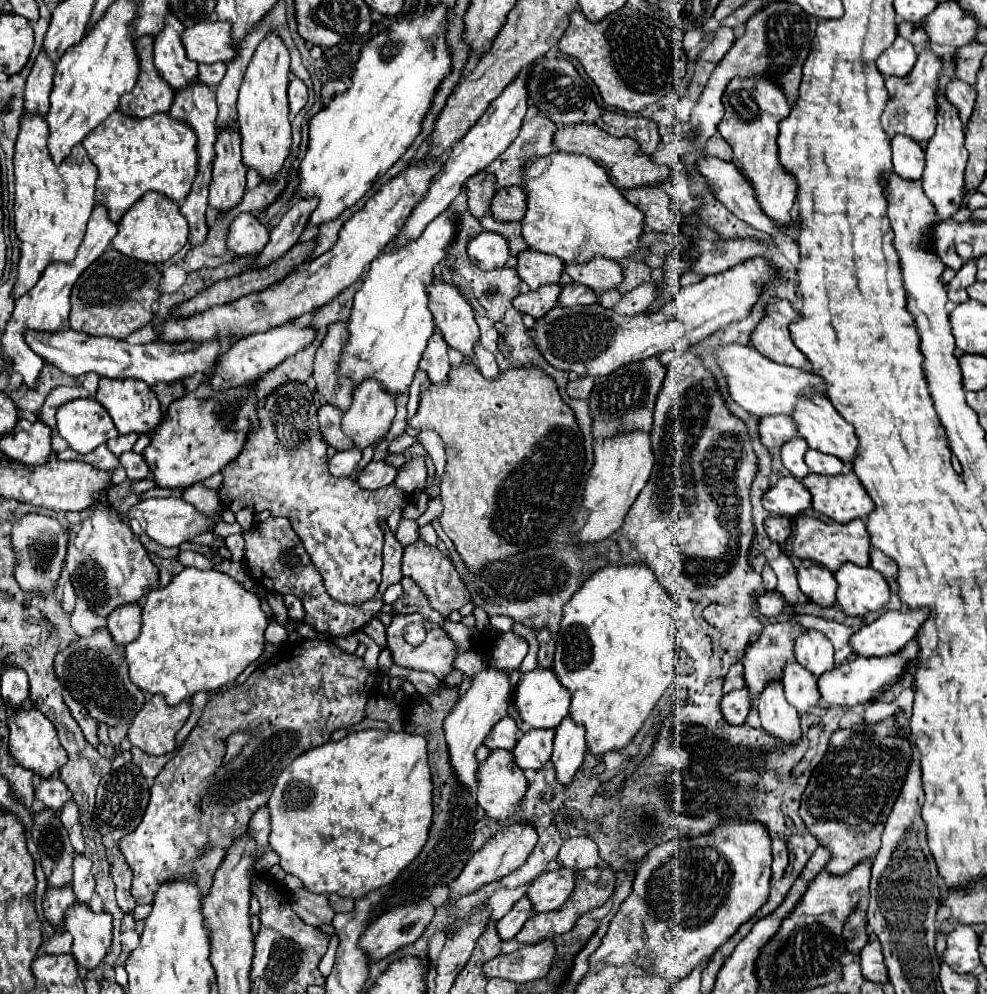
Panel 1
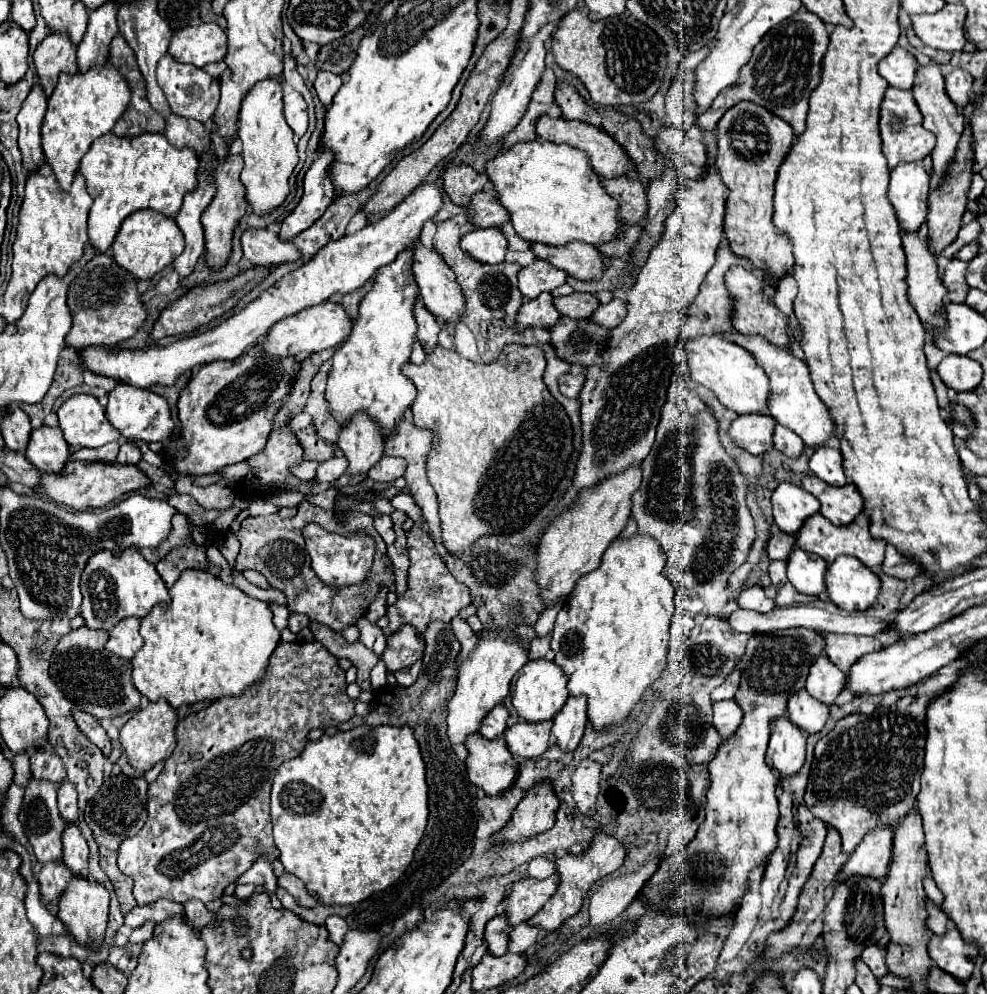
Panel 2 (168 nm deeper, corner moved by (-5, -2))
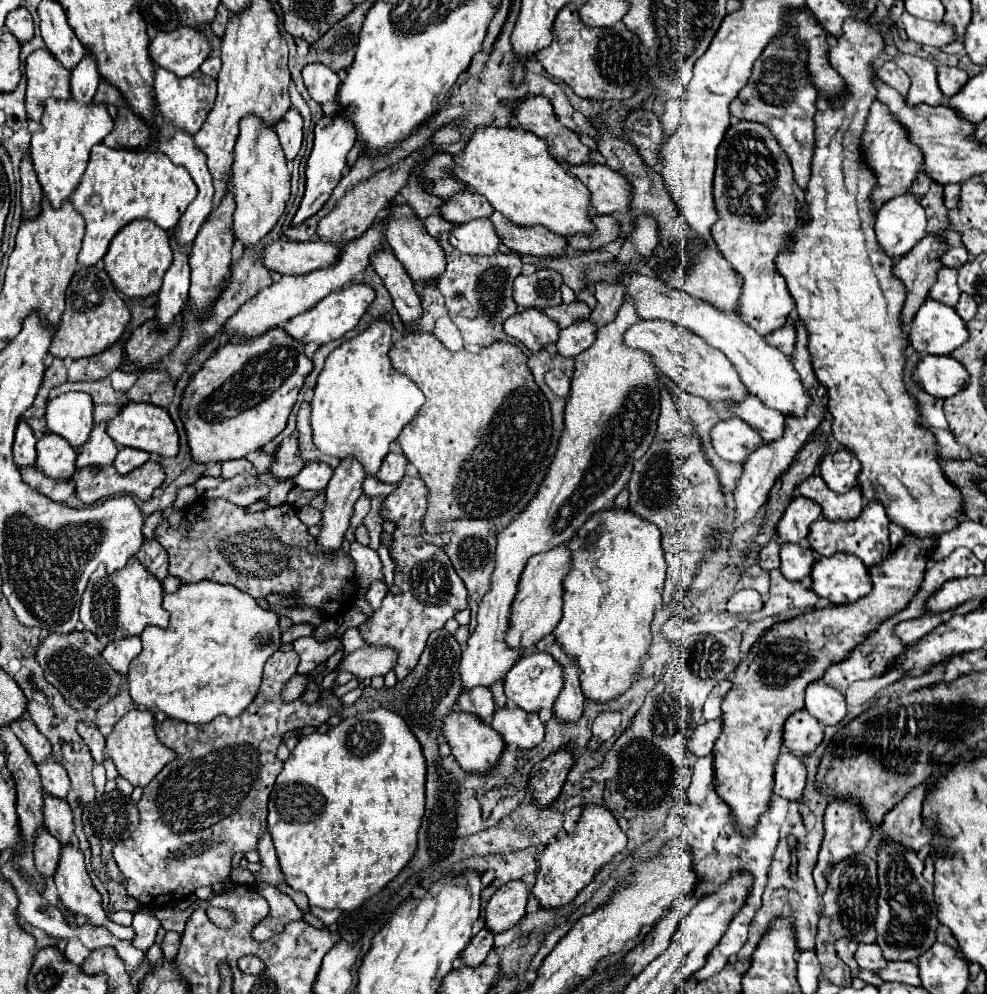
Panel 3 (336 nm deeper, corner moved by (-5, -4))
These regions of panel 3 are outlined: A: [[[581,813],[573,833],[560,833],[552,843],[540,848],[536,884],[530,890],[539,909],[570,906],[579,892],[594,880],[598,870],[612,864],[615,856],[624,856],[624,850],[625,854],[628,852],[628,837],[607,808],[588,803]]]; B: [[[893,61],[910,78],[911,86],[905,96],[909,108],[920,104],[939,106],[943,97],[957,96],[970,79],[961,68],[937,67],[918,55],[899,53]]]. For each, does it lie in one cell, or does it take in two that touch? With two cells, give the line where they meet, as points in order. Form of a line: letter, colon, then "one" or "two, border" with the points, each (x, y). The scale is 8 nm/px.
A: one
B: two, border (937, 67), (937, 86), (943, 96)

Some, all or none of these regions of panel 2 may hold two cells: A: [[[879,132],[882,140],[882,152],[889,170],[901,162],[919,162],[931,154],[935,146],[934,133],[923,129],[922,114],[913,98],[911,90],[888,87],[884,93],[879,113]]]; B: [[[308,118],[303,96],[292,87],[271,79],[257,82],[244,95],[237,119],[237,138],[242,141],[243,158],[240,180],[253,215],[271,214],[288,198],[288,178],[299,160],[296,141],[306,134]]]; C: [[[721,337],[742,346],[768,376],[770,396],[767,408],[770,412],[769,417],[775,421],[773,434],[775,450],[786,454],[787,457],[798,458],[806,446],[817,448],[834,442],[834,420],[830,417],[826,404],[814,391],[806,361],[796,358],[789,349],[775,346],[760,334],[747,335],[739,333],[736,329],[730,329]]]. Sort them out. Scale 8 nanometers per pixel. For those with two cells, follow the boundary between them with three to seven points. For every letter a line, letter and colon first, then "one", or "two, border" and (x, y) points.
A: one
B: two, border (284, 85), (282, 87), (283, 117), (293, 133), (295, 141)
C: two, border (775, 423), (778, 422), (789, 427), (803, 441), (805, 446)

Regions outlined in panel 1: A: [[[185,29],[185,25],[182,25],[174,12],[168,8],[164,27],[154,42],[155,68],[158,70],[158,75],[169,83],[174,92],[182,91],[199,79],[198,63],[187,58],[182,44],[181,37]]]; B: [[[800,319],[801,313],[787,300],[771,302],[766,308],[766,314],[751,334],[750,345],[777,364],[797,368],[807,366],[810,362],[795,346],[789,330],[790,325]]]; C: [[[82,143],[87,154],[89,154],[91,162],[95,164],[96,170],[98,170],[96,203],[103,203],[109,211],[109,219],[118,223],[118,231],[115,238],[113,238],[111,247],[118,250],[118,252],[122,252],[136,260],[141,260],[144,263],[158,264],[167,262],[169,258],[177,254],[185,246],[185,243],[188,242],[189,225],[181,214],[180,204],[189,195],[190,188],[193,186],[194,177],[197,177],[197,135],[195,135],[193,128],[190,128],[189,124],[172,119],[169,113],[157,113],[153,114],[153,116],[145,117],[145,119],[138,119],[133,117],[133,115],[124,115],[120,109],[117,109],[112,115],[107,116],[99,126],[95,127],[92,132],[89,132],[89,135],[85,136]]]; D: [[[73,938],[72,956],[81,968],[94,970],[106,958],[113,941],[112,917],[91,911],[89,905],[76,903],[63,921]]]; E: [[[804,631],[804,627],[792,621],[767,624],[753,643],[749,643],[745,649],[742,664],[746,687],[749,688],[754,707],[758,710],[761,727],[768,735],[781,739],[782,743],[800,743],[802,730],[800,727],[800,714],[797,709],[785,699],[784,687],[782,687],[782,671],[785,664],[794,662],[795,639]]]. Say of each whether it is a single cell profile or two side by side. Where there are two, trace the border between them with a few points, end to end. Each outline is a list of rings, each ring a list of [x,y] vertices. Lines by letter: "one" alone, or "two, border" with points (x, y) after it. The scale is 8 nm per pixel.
A: one
B: one
C: two, border (179, 205), (156, 190), (149, 190), (118, 220), (118, 223)
D: one
E: two, border (781, 679), (772, 679), (760, 691), (754, 702)

